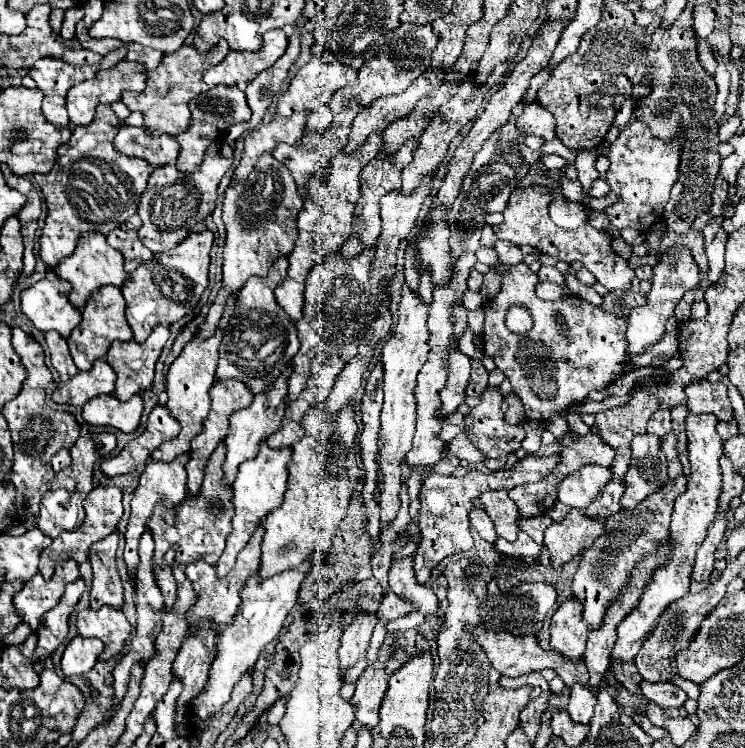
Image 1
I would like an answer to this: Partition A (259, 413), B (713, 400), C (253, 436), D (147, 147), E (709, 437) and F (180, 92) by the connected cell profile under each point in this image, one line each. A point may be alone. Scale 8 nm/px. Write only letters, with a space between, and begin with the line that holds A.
A C
B
D
E
F

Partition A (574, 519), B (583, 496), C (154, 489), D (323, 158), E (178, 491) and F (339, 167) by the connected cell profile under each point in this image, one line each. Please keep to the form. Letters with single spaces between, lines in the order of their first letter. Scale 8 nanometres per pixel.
A
B
C E
D
F

